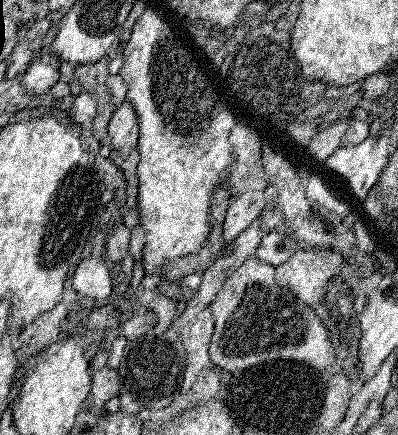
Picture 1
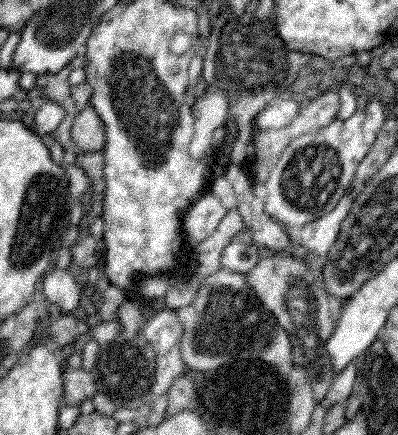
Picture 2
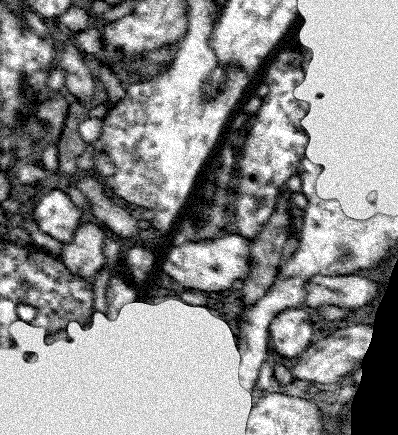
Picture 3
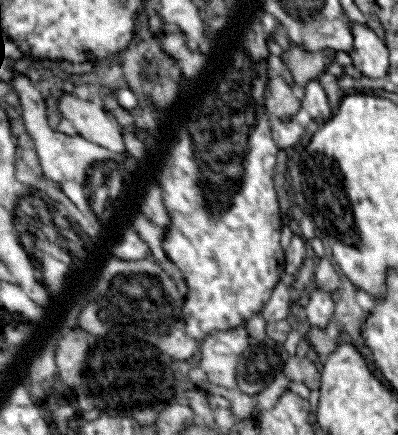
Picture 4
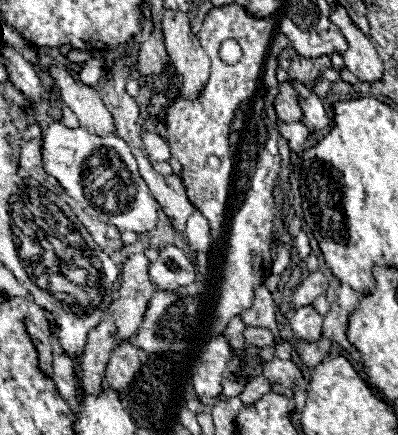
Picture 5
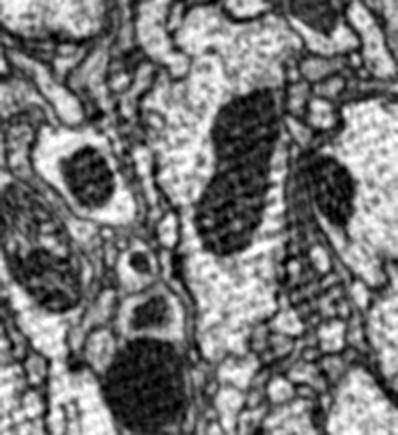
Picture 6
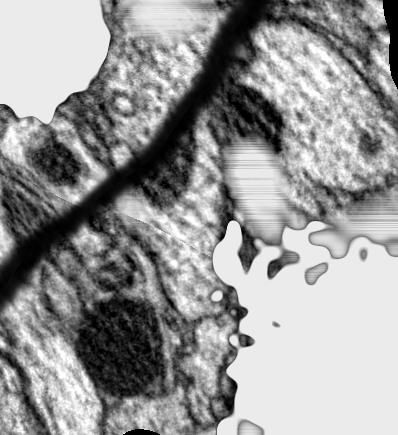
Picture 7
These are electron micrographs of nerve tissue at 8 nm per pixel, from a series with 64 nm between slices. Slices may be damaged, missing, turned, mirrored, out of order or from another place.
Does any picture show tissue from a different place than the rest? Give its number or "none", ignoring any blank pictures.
3

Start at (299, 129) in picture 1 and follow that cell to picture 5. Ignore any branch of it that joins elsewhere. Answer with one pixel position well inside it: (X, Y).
(159, 151)

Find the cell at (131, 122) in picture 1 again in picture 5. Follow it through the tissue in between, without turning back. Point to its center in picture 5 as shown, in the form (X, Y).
(287, 107)

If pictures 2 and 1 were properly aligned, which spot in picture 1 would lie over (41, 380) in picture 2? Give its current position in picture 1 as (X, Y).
(68, 378)

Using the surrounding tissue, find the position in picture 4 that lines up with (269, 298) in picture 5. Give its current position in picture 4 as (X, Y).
(285, 296)

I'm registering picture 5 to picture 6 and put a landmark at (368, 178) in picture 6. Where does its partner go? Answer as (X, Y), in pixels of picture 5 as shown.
(355, 176)

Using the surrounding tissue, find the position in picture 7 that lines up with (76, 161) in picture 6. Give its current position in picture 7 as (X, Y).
(38, 143)

